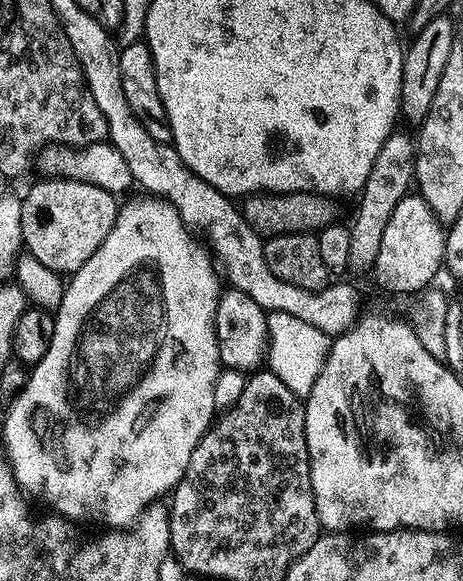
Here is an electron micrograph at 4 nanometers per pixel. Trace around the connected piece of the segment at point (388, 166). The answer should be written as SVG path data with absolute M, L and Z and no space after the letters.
M395 130L383 142L383 150L375 154L375 162L371 166L371 174L367 174L367 182L361 187L357 204L357 217L349 228L351 234L351 262L352 271L365 272L374 267L379 254L379 242L383 242L383 234L387 230L387 222L391 222L391 214L395 214L395 206L403 202L405 196L410 195L414 187L414 172L416 170L417 145L414 137L408 136L402 130Z

